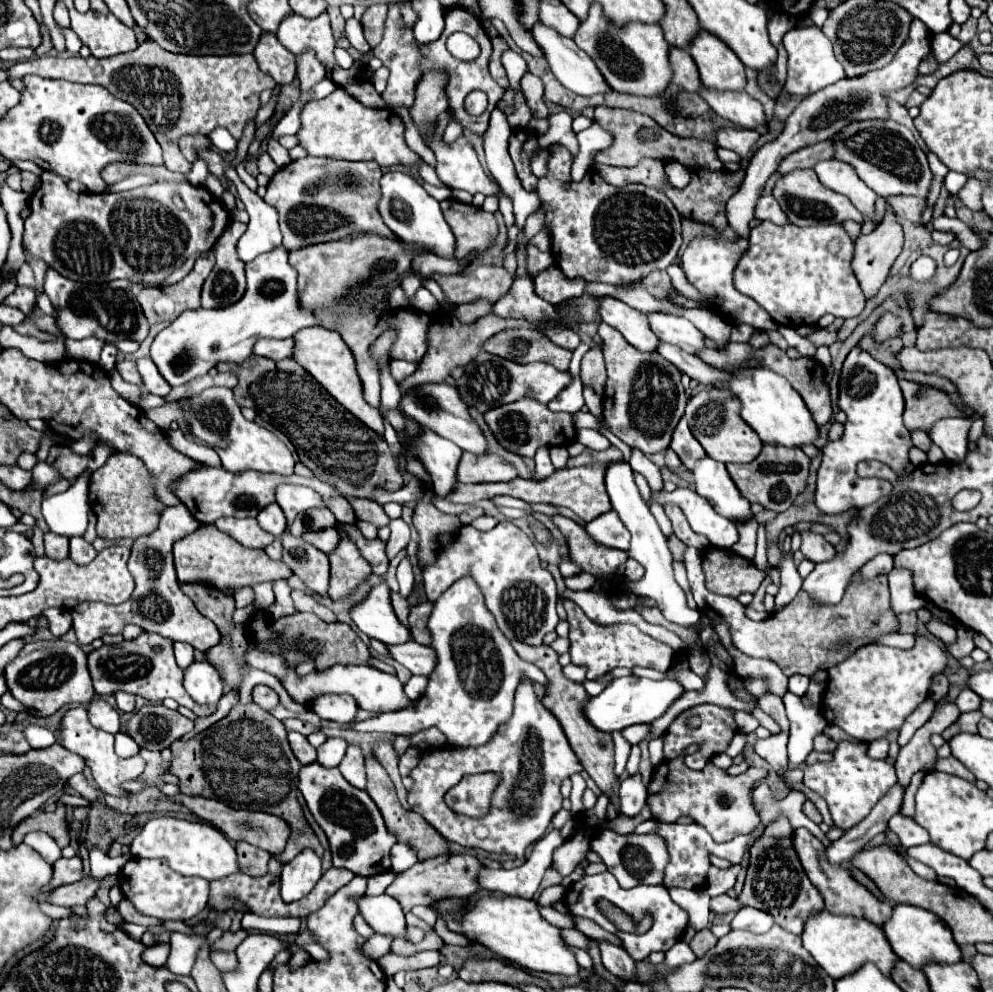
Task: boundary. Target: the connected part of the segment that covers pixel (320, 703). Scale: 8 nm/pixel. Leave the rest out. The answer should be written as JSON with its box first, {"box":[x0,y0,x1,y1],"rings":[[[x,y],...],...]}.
{"box":[310,695,358,725],"rings":[[[320,695],[310,701],[310,709],[328,721],[336,721],[340,725],[352,725],[358,715],[358,703],[350,695]]]}

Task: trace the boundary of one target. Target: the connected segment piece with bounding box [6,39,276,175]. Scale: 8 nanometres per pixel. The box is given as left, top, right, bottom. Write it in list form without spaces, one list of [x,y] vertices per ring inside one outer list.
[[[146,39],[142,45],[138,45],[138,49],[130,51],[130,53],[122,53],[122,55],[114,55],[114,57],[106,57],[106,59],[96,59],[96,57],[82,59],[78,55],[34,57],[32,61],[22,61],[22,63],[12,65],[10,69],[6,69],[6,73],[8,73],[8,81],[22,79],[26,75],[40,75],[40,77],[50,77],[50,79],[66,79],[66,81],[92,83],[92,85],[106,87],[110,93],[114,93],[114,97],[130,103],[144,117],[150,131],[156,135],[156,141],[162,145],[164,165],[170,171],[178,171],[184,175],[190,173],[192,163],[188,159],[184,159],[184,155],[178,147],[178,141],[182,135],[190,135],[190,133],[210,135],[210,131],[214,131],[214,127],[226,127],[230,131],[230,135],[234,135],[234,139],[240,139],[246,123],[256,119],[256,113],[260,109],[260,99],[258,99],[260,93],[264,89],[272,89],[276,85],[274,79],[270,79],[270,75],[264,75],[258,69],[256,59],[252,55],[232,55],[232,57],[176,55],[170,51],[162,51],[162,47],[152,43],[152,39]]]

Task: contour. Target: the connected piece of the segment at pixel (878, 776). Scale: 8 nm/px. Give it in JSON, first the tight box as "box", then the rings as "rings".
{"box":[804,741,897,829],"rings":[[[848,741],[838,743],[832,761],[814,763],[804,769],[804,785],[828,803],[832,819],[840,829],[850,829],[860,823],[895,783],[897,776],[893,764],[884,759],[870,759],[866,755],[866,745],[854,745]]]}

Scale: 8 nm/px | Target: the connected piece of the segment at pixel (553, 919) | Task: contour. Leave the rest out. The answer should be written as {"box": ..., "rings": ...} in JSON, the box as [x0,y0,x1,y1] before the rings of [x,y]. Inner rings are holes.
{"box":[538,906,575,928],"rings":[[[538,906],[538,910],[544,919],[546,919],[549,923],[554,926],[560,928],[575,928],[575,924],[573,923],[572,919],[569,915],[562,914],[553,907],[540,907]]]}

